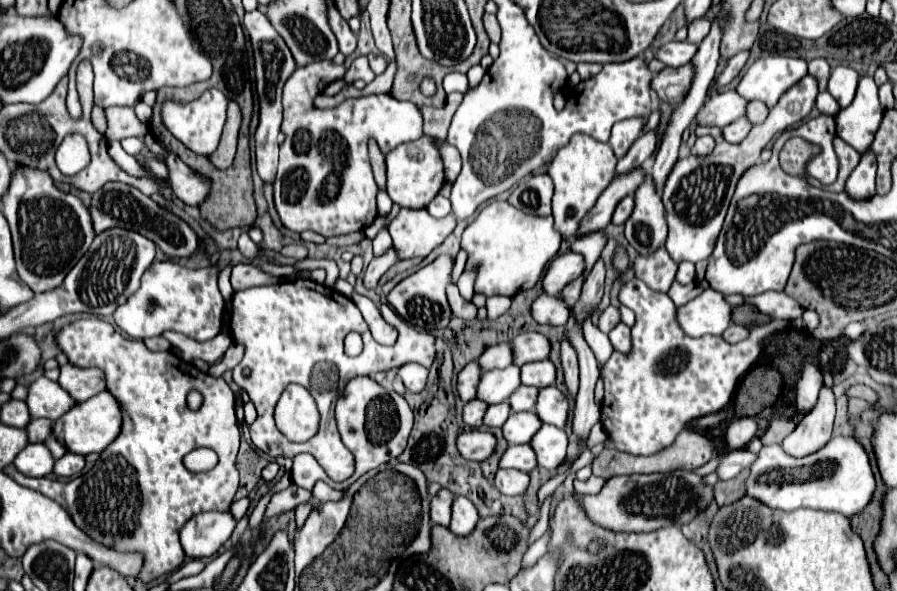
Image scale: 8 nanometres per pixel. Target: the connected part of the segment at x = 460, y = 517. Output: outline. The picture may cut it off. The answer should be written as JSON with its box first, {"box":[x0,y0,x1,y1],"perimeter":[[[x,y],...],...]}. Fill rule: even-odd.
{"box":[450,496,478,536],"perimeter":[[[454,496],[452,502],[452,520],[450,520],[450,530],[456,536],[468,536],[468,532],[474,530],[478,522],[478,510],[466,496]]]}

